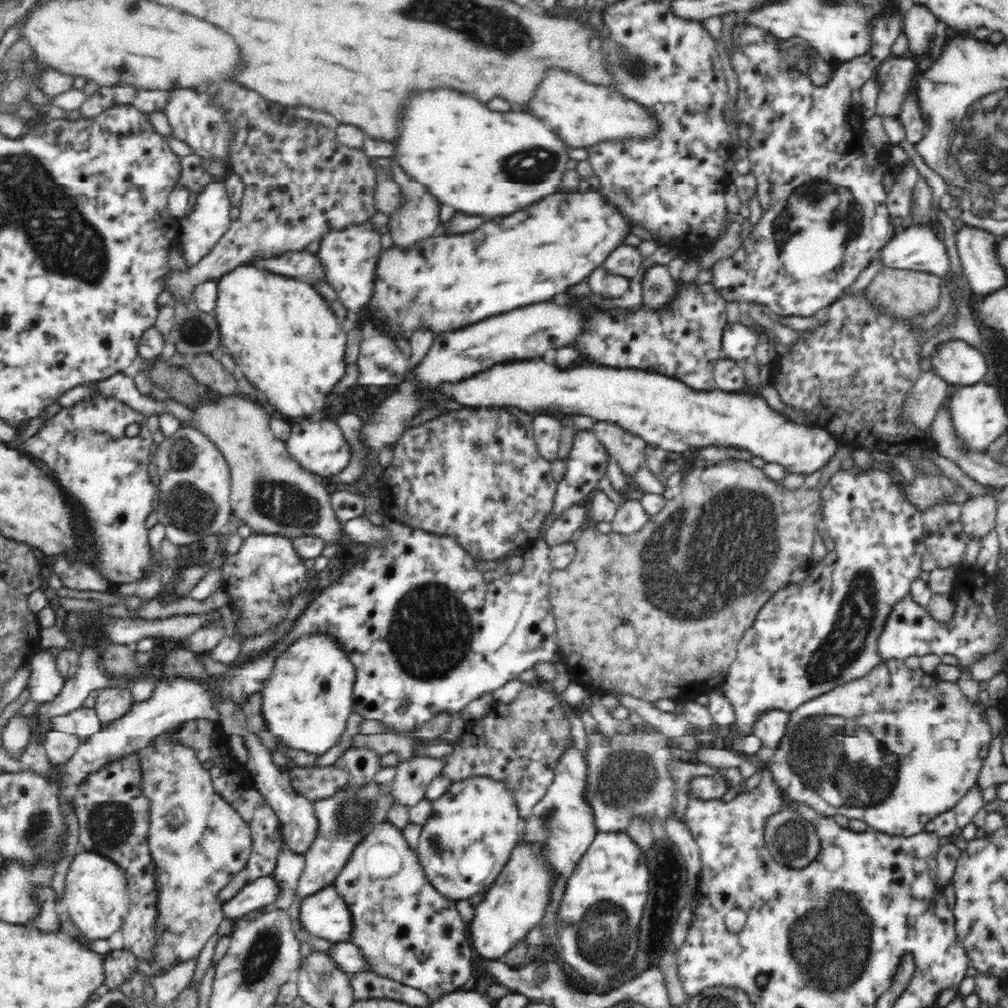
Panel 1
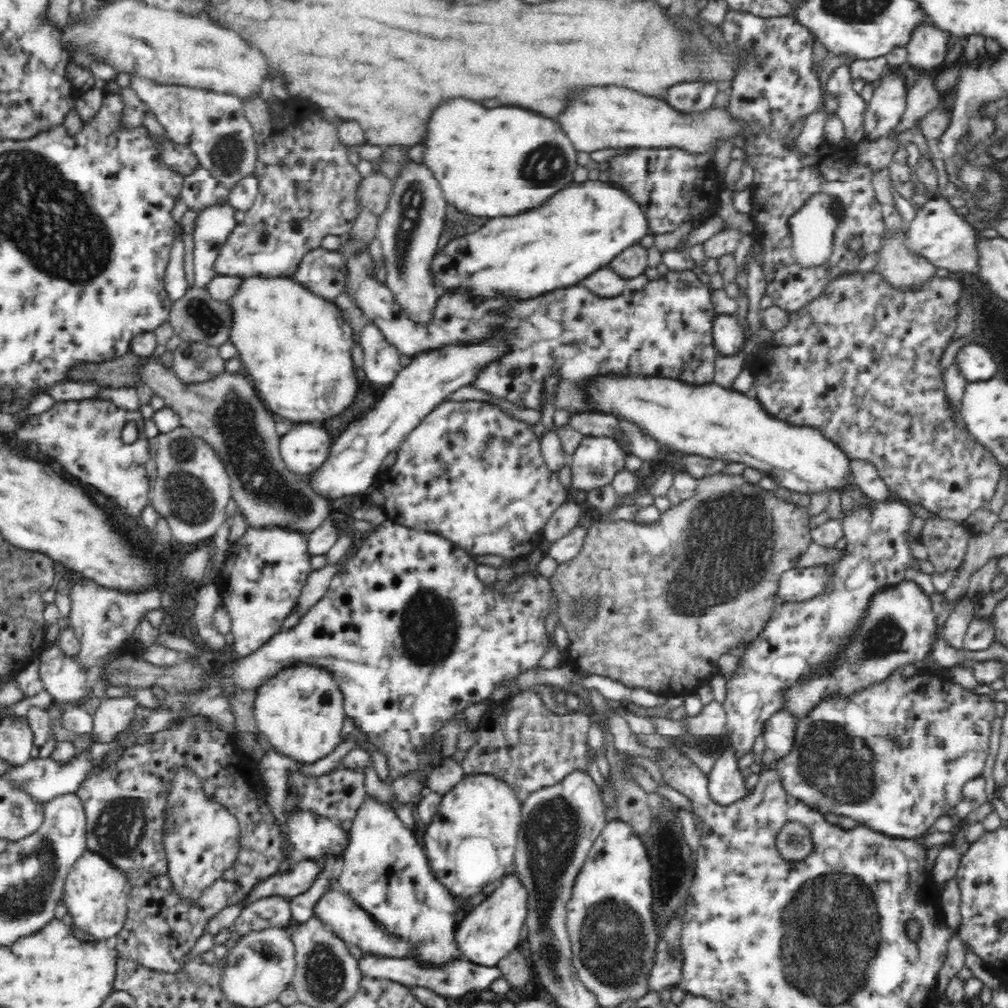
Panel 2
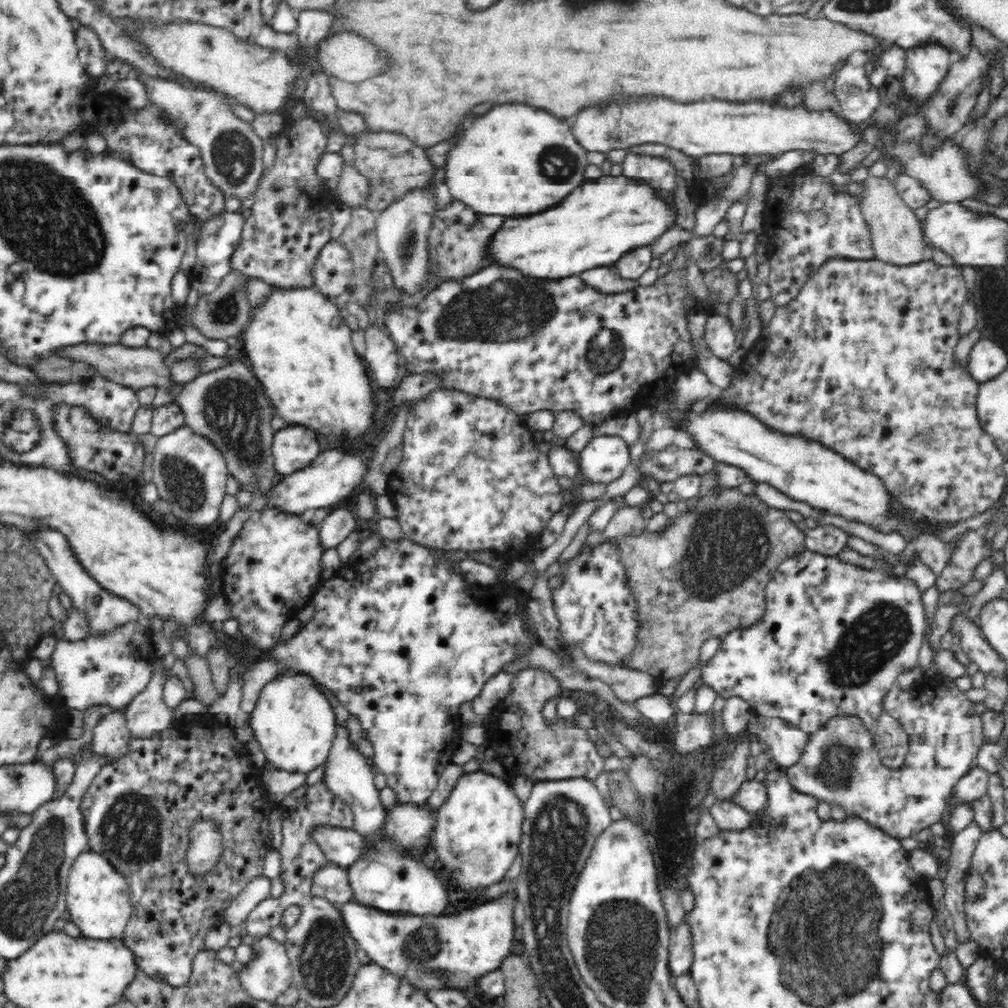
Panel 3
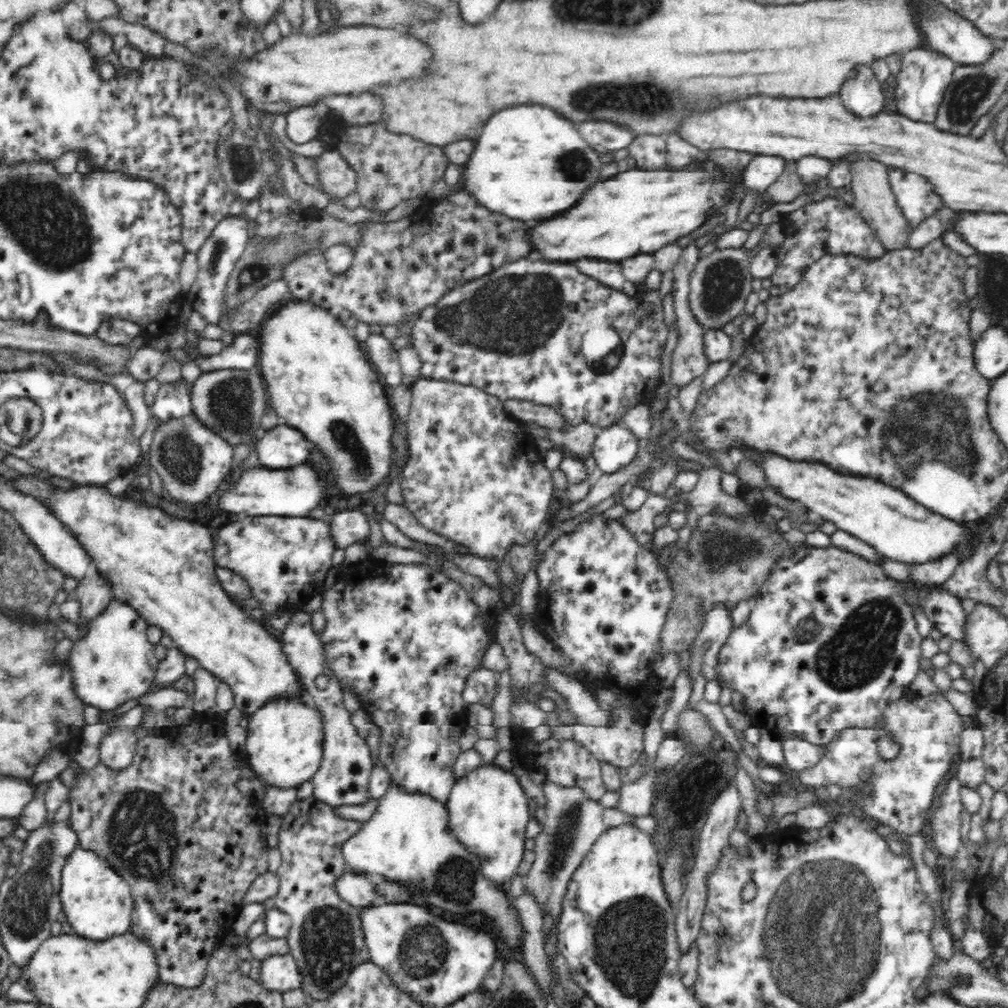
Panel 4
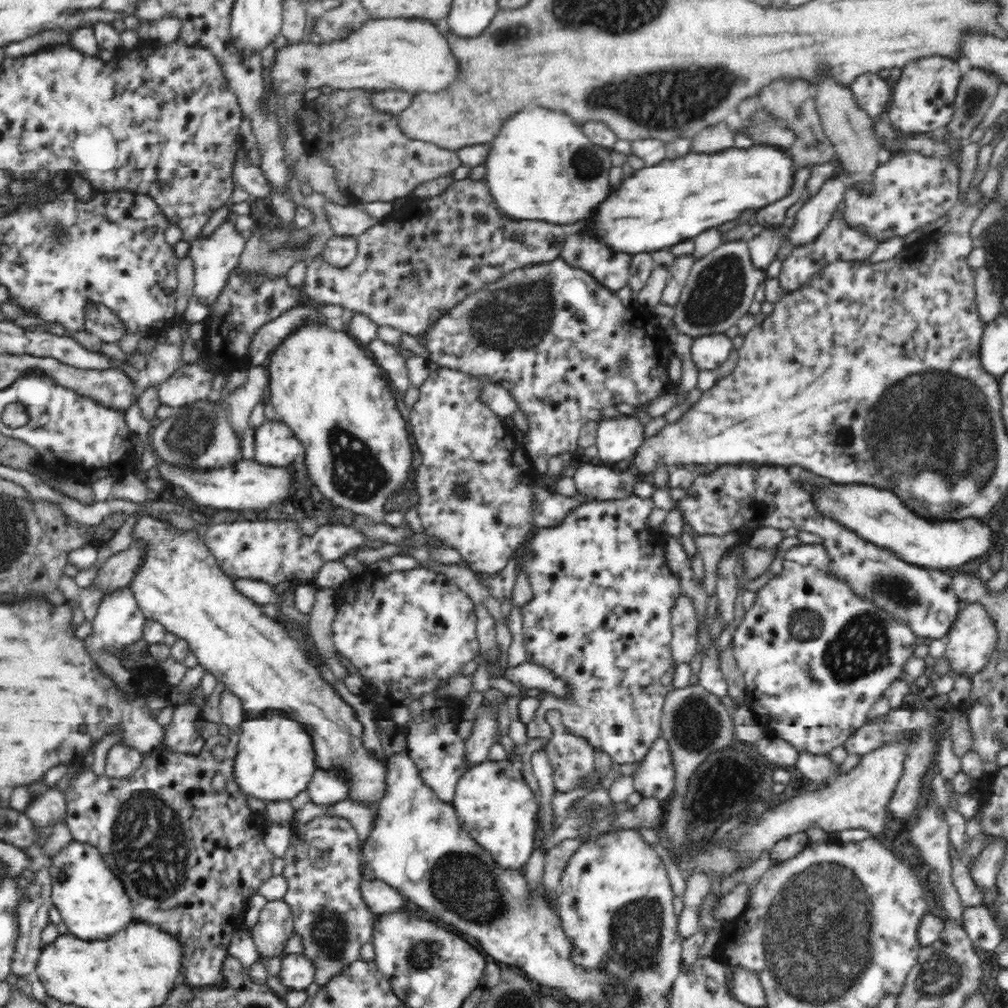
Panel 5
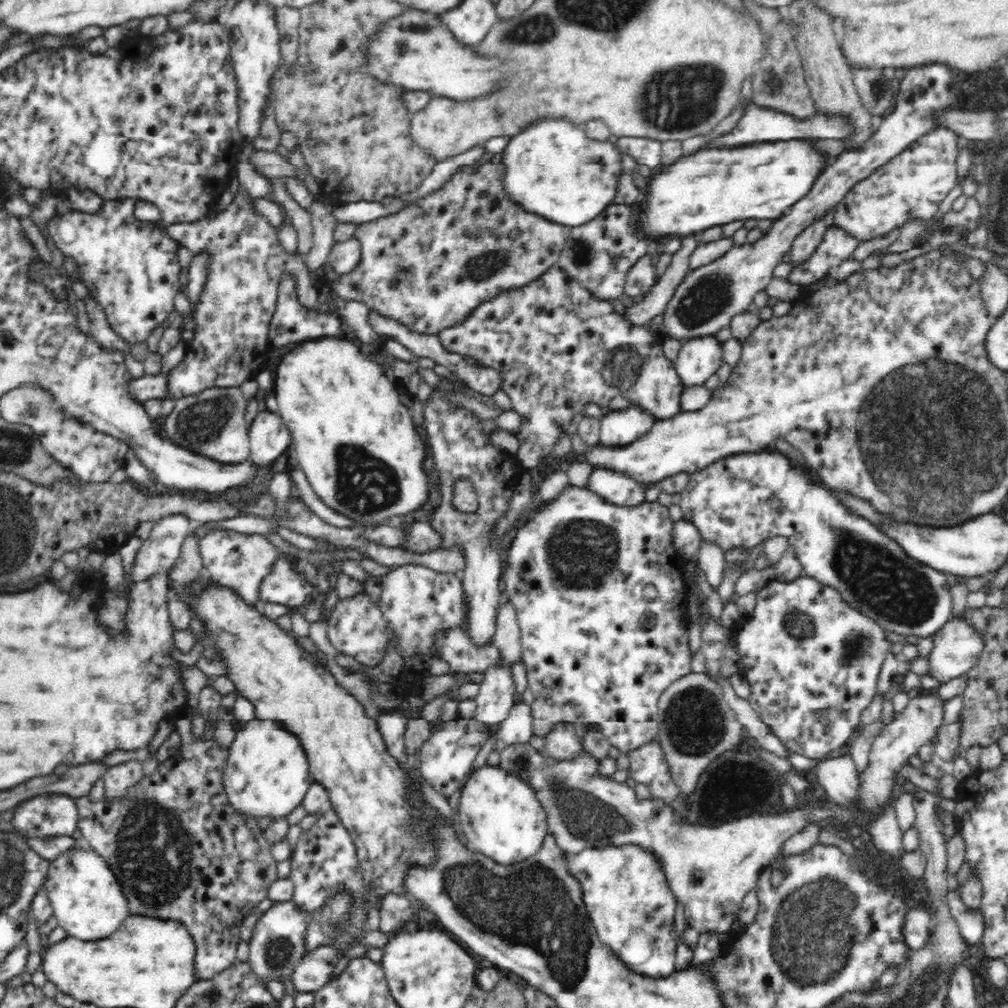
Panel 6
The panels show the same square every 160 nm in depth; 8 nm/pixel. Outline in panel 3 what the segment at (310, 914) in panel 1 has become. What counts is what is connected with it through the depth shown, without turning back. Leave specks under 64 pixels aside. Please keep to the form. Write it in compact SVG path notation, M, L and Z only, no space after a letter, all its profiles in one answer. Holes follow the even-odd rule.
M508 890L504 896L486 900L476 908L466 908L466 912L458 912L458 916L446 918L445 916L424 916L422 919L415 916L396 916L388 912L379 911L370 906L356 903L353 900L336 904L339 915L346 931L351 939L355 940L357 948L362 948L369 956L371 964L392 971L401 976L408 983L417 985L423 992L428 992L432 987L436 989L454 988L460 990L466 985L476 984L476 980L482 976L500 968L502 961L511 955L510 950L514 946L514 906L516 906L517 894ZM434 969L442 969L446 978L439 978Z

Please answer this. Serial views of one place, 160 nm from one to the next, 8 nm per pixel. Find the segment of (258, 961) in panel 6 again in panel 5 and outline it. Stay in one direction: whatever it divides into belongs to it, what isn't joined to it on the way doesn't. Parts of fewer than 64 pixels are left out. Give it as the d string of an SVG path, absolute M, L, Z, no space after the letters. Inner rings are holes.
M269 901L252 930L260 959L286 956L283 954L284 943L294 935L290 907L283 901Z

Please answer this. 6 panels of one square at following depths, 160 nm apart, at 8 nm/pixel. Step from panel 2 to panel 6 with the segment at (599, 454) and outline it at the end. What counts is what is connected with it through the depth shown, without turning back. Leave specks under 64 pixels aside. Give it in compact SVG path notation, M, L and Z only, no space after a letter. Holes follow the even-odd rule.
M638 406L610 411L601 420L599 429L600 447L629 447L644 436L656 420L648 411Z

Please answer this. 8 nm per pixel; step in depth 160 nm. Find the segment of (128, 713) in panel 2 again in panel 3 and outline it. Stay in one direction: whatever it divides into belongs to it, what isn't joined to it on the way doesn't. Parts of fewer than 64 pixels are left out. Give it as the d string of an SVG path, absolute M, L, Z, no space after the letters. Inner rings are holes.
M113 709L102 716L93 727L92 752L100 755L112 755L120 758L127 753L131 740L126 715L120 709Z

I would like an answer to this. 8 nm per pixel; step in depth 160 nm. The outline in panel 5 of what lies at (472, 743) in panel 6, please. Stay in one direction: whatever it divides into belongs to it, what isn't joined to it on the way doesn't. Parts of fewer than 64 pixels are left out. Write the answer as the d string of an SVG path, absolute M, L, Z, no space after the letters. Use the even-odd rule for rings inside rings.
M422 567L386 572L386 576L370 576L370 580L366 580L366 584L354 584L354 588L348 586L348 588L344 590L342 596L344 596L344 598L336 596L336 600L334 600L334 602L336 602L336 616L330 627L336 652L350 660L354 669L360 673L360 677L362 676L362 678L364 678L363 682L366 682L365 686L368 688L368 692L370 692L370 694L376 694L375 698L385 718L391 718L392 722L395 724L394 729L396 732L404 736L406 749L403 752L407 754L407 757L416 765L422 782L424 782L428 788L431 788L438 795L440 800L443 800L445 803L450 803L454 798L457 782L464 774L464 771L468 769L464 760L466 739L463 739L463 741L443 741L441 738L437 738L437 736L440 737L439 734L433 734L434 730L431 728L432 724L434 724L435 716L442 717L443 721L447 721L447 712L450 712L450 708L454 708L455 699L450 695L446 695L446 693L440 695L438 692L442 691L442 688L445 688L446 684L450 683L450 680L456 678L456 676L460 676L460 670L462 670L470 660L474 660L474 658L478 656L478 653L480 653L478 632L476 632L476 608L474 608L474 603L472 603L470 597L448 577L442 573L436 573L435 571Z

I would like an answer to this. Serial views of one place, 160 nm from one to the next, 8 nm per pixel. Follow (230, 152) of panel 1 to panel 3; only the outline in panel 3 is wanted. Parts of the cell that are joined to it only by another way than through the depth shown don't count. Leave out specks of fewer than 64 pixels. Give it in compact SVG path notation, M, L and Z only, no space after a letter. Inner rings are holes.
M289 115L284 120L281 132L272 135L268 144L276 150L274 164L256 190L256 200L249 218L244 218L240 240L230 256L232 271L244 276L259 278L273 288L312 287L312 263L320 249L330 242L333 227L332 205L340 199L334 186L330 186L325 177L318 175L317 166L328 153L327 137L322 124L305 117L293 119Z

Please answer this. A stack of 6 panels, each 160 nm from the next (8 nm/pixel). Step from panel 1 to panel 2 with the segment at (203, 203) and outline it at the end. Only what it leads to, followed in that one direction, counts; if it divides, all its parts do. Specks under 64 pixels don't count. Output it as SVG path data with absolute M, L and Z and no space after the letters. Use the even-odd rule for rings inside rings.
M218 202L197 211L194 239L194 282L199 287L216 275L213 271L215 258L230 231L237 225L235 208L228 202Z

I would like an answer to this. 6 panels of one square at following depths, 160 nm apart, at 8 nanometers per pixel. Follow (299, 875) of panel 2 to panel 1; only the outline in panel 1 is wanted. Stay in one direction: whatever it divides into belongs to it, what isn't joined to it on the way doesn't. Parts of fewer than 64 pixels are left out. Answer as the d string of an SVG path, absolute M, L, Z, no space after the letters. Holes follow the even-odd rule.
M272 876L258 878L244 886L242 890L238 890L234 898L226 900L221 909L226 919L236 921L258 908L273 907L276 896L278 887Z

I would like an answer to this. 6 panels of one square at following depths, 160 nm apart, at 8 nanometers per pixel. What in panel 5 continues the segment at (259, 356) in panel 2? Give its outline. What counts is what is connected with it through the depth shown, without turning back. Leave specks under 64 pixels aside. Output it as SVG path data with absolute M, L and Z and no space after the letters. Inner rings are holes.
M324 318L306 320L291 329L272 351L269 362L269 402L305 446L302 462L310 470L312 483L326 494L328 501L354 510L354 515L358 512L365 518L370 516L370 521L385 516L382 506L384 508L388 494L394 492L402 480L406 482L408 479L412 449L406 422L387 386L383 370L366 356L349 332L334 330Z

